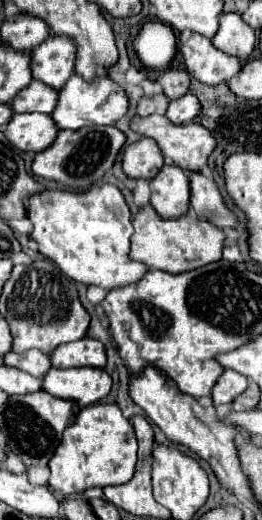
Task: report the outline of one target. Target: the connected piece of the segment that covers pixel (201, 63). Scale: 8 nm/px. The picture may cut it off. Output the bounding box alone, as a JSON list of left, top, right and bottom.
[180,34,240,84]

